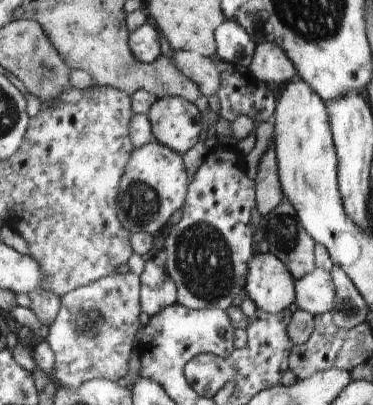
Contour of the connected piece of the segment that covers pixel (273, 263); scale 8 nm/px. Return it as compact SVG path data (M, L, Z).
M262 250L253 253L248 259L248 272L244 285L244 294L248 295L253 303L261 311L268 314L276 314L287 309L294 302L294 285L296 280L289 270L272 253Z

